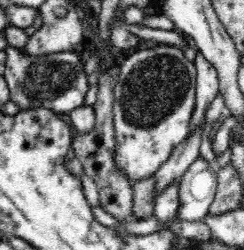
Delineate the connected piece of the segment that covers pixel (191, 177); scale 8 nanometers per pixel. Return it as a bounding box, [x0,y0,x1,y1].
[175,157,217,221]

